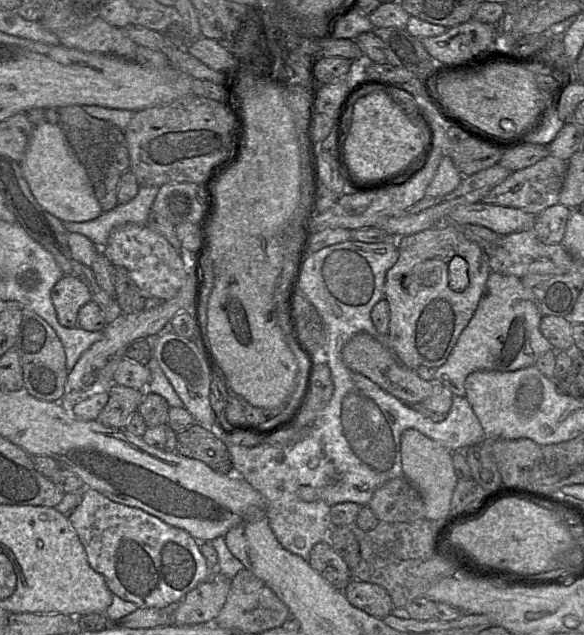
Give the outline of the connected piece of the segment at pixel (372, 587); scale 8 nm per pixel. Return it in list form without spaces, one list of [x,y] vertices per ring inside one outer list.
[[[352,579],[343,593],[352,606],[375,618],[383,619],[394,608],[387,591],[374,583]]]

